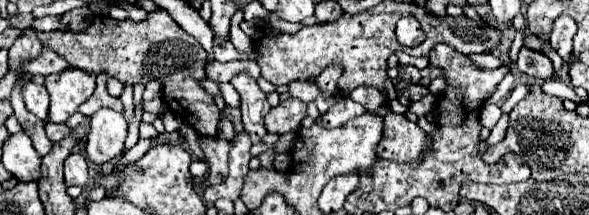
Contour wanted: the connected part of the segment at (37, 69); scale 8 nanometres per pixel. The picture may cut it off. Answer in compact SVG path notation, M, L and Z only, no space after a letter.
M43 49L43 53L35 59L35 61L29 61L25 63L23 67L23 73L29 73L29 75L53 75L53 73L61 73L61 71L67 71L71 65L59 57L55 51L51 49Z

